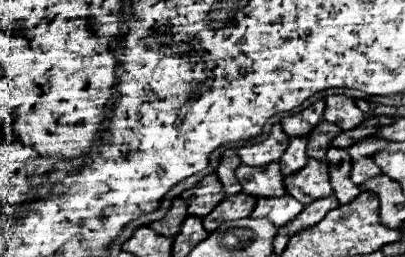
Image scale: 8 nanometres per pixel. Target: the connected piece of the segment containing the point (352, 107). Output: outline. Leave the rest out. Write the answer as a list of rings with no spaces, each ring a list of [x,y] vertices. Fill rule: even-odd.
[[[330,95],[324,99],[324,103],[326,103],[324,121],[330,121],[344,131],[354,129],[356,125],[360,125],[364,121],[364,115],[356,107],[354,99],[350,99],[346,95]]]

